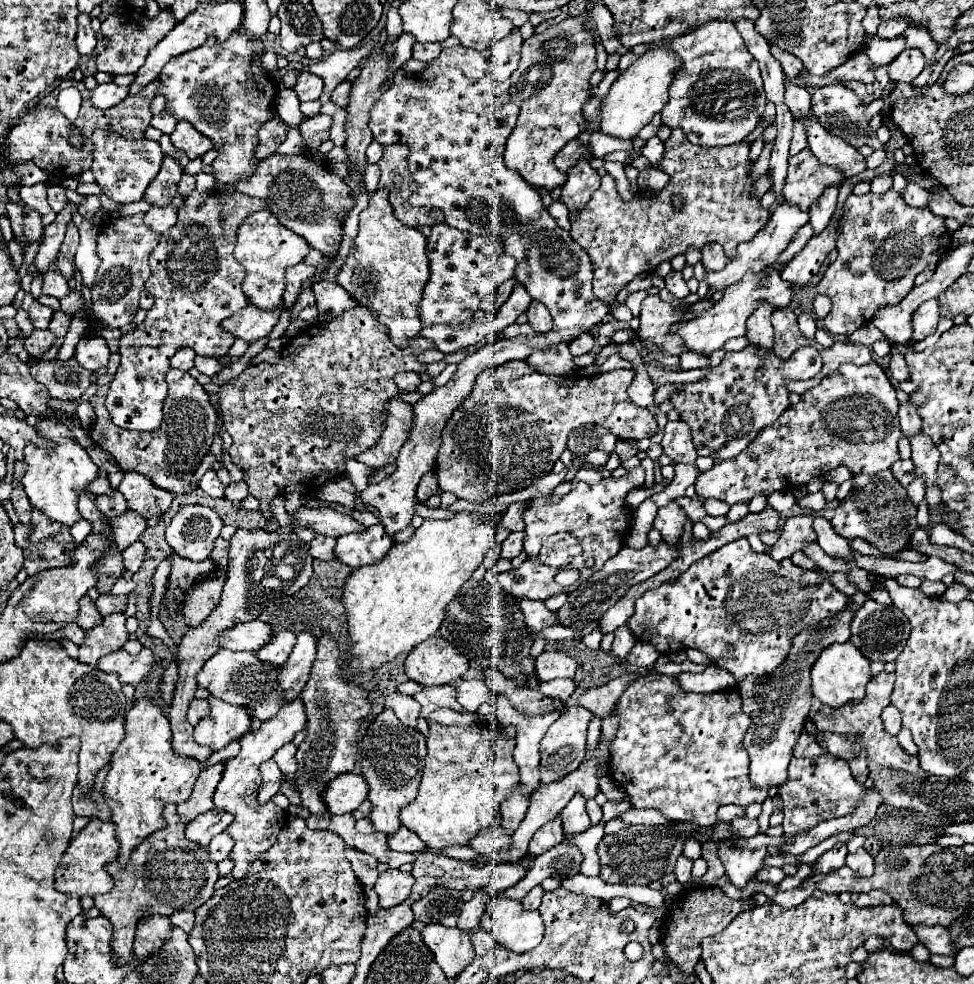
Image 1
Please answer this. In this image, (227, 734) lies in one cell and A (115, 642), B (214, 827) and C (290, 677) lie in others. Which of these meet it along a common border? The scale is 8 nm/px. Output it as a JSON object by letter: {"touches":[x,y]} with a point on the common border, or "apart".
{"A":"apart","B":"apart","C":"apart"}

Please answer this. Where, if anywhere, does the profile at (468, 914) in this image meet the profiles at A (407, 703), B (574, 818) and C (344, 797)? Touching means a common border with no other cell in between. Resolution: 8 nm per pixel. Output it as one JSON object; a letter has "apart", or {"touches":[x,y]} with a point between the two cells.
{"A":"apart","B":"apart","C":"apart"}

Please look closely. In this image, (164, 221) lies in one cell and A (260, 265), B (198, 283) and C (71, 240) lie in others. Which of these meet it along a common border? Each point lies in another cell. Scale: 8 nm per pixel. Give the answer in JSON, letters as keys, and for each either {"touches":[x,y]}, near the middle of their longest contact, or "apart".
{"A":"apart","B":{"touches":[173,225]},"C":"apart"}

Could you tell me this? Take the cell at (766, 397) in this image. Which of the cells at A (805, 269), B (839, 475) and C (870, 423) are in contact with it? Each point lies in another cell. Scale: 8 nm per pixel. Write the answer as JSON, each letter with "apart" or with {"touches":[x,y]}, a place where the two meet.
{"A":"apart","B":"apart","C":{"touches":[756,436]}}

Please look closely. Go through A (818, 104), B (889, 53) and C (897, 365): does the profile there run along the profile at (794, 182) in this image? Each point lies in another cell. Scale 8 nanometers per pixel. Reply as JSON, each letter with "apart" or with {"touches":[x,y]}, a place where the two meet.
{"A":"apart","B":"apart","C":"apart"}

